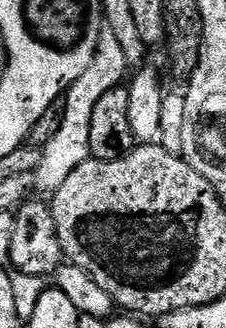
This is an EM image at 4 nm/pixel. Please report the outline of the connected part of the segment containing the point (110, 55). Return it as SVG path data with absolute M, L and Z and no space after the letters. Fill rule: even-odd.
M107 24L99 36L98 48L90 68L83 73L78 80L71 83L64 98L63 120L60 122L59 130L51 138L50 142L42 148L42 158L33 173L33 189L40 196L51 196L58 188L66 182L66 177L74 168L91 159L90 124L93 122L93 112L100 103L103 103L105 96L112 91L124 78L127 70L130 69L128 57L122 48L114 28ZM45 194L45 195L42 195Z

